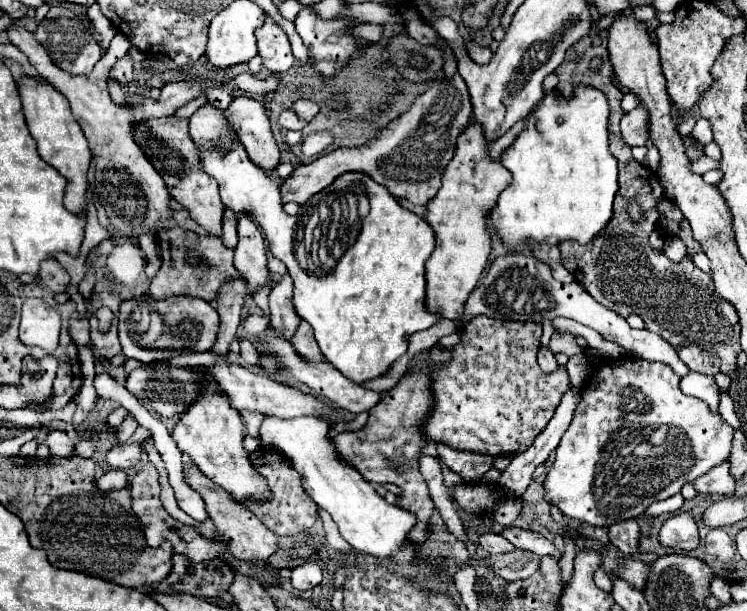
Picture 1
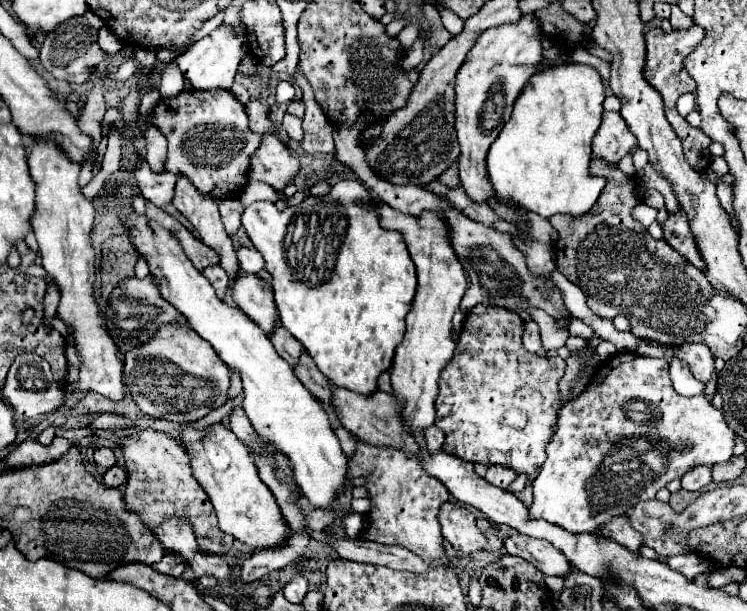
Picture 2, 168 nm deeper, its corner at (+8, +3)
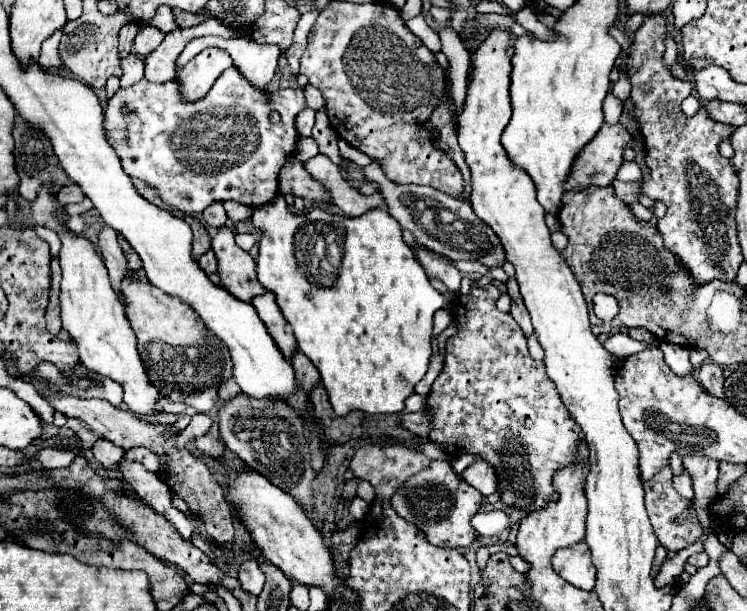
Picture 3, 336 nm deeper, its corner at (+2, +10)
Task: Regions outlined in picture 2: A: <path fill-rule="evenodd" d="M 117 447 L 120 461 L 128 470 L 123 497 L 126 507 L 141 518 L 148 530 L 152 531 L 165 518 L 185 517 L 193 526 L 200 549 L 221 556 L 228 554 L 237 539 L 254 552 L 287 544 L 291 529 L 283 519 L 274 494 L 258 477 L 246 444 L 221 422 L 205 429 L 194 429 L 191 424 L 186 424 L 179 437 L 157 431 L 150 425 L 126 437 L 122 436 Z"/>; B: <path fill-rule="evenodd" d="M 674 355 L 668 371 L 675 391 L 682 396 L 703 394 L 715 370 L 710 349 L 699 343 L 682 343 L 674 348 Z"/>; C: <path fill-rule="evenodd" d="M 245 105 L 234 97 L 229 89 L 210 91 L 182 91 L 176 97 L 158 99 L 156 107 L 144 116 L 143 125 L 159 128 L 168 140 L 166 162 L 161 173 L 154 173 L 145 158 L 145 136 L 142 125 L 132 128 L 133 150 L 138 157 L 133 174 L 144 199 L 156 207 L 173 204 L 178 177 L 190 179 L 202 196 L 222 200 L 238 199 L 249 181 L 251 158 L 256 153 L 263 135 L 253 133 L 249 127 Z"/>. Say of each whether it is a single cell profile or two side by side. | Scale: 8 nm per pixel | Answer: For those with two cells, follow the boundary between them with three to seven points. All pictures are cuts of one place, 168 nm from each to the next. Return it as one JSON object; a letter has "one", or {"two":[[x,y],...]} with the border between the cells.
{"A":{"two":[[179,436],[189,457],[192,474],[209,498],[218,526],[235,539]]},"B":{"two":[[675,355],[677,358],[682,359],[691,373],[704,384]]},"C":"one"}

